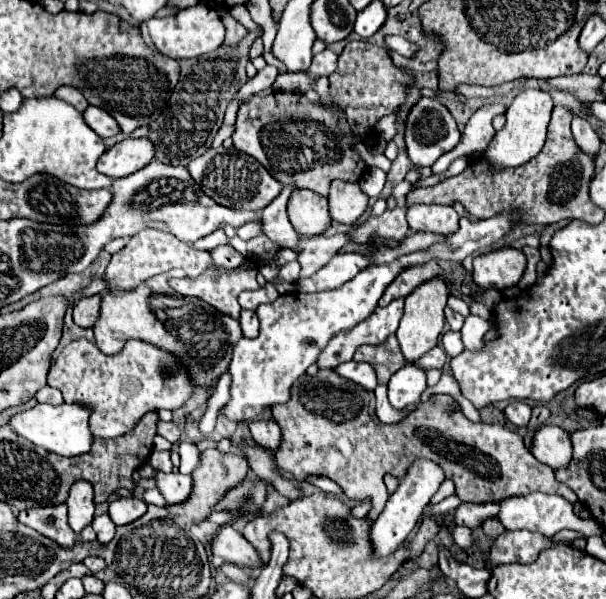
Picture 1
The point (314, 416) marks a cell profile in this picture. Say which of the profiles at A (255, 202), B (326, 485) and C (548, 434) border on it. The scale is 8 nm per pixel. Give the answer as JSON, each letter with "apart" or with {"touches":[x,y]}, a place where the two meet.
{"A":"apart","B":{"touches":[328,479]},"C":{"touches":[540,461]}}

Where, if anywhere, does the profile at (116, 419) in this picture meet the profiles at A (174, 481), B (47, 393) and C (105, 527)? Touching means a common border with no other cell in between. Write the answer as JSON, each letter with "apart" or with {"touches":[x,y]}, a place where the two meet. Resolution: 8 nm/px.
{"A":"apart","B":{"touches":[56,389]},"C":"apart"}

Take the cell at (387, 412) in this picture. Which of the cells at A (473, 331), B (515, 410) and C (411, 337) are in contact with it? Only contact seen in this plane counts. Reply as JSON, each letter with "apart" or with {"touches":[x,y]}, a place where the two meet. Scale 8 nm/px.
{"A":"apart","B":"apart","C":"apart"}

